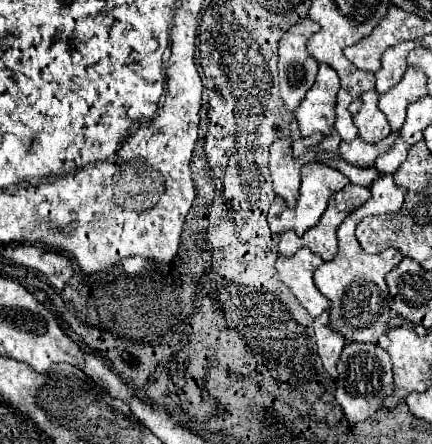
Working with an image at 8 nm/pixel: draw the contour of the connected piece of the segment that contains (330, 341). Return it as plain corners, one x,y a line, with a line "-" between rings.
324,312
322,316
314,318
314,332
316,332
316,346
318,346
318,356
326,368
326,372
336,378
336,364
340,360
340,352
346,344
344,336
334,332
330,326
328,326
328,312

